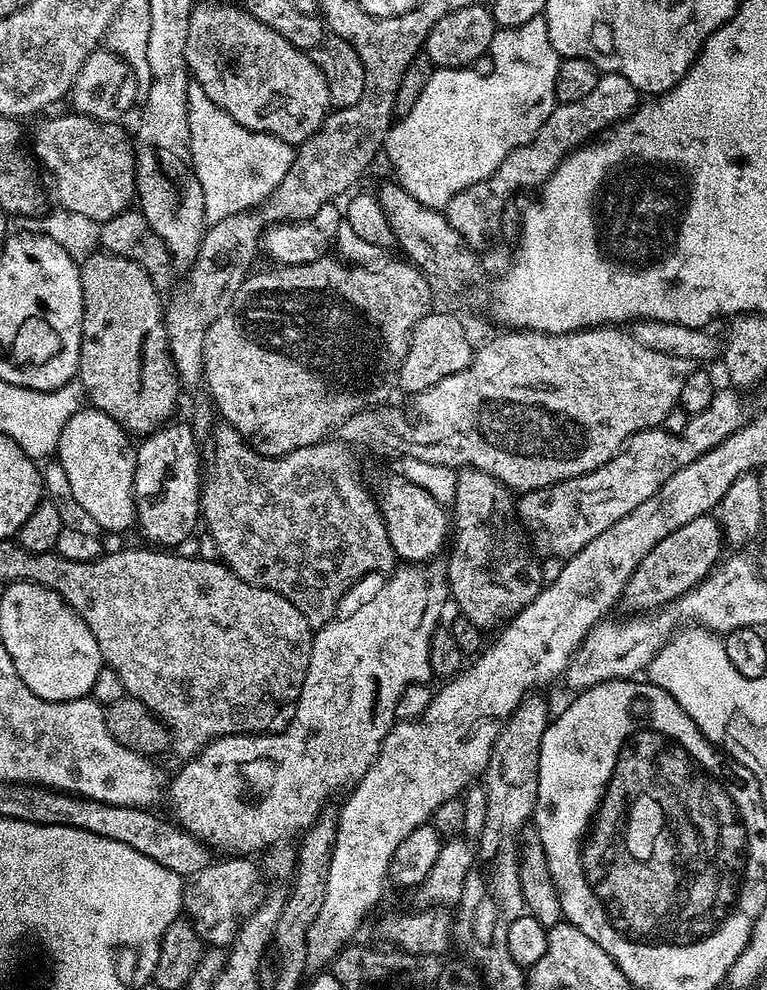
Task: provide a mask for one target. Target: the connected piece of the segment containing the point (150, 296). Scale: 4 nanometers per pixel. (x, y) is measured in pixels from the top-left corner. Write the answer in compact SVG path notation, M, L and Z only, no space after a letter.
M97 250L85 258L79 265L80 285L82 286L82 302L84 303L84 313L78 321L80 330L80 371L78 379L82 387L84 387L85 397L90 401L91 407L98 408L105 412L110 418L114 418L114 422L118 422L129 434L151 434L163 428L165 424L173 419L172 416L176 412L176 403L180 400L180 391L182 385L180 383L180 375L176 372L176 367L172 361L172 355L168 349L168 335L164 329L165 305L160 305L162 294L154 286L154 282L150 282L150 278L146 274L146 270L142 270L142 266L138 266L134 262L130 262L121 256L115 256L103 250Z

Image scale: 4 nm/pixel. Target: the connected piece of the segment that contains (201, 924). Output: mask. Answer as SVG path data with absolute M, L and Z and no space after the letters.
M232 859L236 860L224 860L221 864L211 862L184 885L183 911L187 919L196 925L200 939L212 946L231 945L238 927L236 915L244 900L251 898L252 891L260 880L260 872L251 864L251 859Z

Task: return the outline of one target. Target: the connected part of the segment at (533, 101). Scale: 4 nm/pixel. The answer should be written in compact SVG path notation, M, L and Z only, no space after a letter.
M535 16L530 18L530 22L526 22L526 26L518 26L517 28L502 28L497 31L496 36L492 39L492 47L490 55L494 62L494 72L490 77L478 77L473 75L471 67L466 68L436 68L432 77L426 82L425 89L418 97L418 102L414 108L403 118L397 119L392 125L391 132L384 142L383 151L387 152L390 162L392 163L392 171L395 179L406 191L414 198L418 198L418 202L427 208L437 210L447 209L448 203L452 201L454 196L466 190L475 183L488 181L491 175L498 170L498 166L502 164L502 160L516 147L530 143L536 138L539 130L542 129L543 123L546 122L551 112L557 106L556 91L554 90L554 82L558 78L558 66L562 57L556 53L554 46L550 42L550 30L543 16Z

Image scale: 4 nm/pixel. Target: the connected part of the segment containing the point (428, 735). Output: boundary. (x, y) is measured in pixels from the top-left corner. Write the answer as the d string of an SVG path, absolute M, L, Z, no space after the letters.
M655 493L646 502L642 502L642 505L631 511L625 518L619 519L610 529L604 530L598 537L592 539L582 548L582 550L575 553L575 555L569 557L563 564L565 564L562 570L557 574L556 578L548 583L541 589L541 592L536 595L534 602L527 604L518 615L513 616L511 620L507 621L503 625L500 637L496 641L489 643L487 647L483 649L471 661L472 666L465 667L458 676L449 679L443 686L445 686L440 692L439 690L433 695L433 698L428 706L419 717L415 720L401 720L392 725L390 734L386 734L386 738L378 746L378 751L372 757L372 765L370 770L366 770L366 774L355 786L347 793L348 801L345 802L341 808L338 808L338 819L336 825L338 826L338 834L336 835L336 841L334 842L334 850L332 851L332 857L330 858L330 874L326 878L326 898L322 902L322 910L318 910L318 918L314 918L314 922L308 927L308 933L306 934L306 962L308 968L312 970L324 970L331 965L332 960L343 948L347 948L349 944L353 943L357 939L356 931L360 928L360 923L367 918L371 912L372 907L379 902L384 896L384 883L389 883L390 877L388 875L388 867L390 862L394 858L394 850L398 850L398 846L402 846L402 838L406 838L406 834L413 832L418 826L429 823L434 814L434 810L438 810L438 806L444 800L455 800L461 795L475 781L475 776L479 777L481 773L485 771L488 759L491 756L492 747L495 744L495 740L498 738L500 731L503 730L505 723L507 723L511 713L519 706L520 702L527 694L531 693L534 689L538 688L538 684L548 684L555 676L558 678L565 675L565 669L570 664L572 656L576 652L576 648L579 647L581 642L586 638L587 634L597 623L603 621L605 617L609 615L608 612L612 606L619 603L623 588L627 584L633 570L637 568L642 558L663 540L666 536L674 532L674 526L670 522L670 518L662 518L660 514L660 495Z

